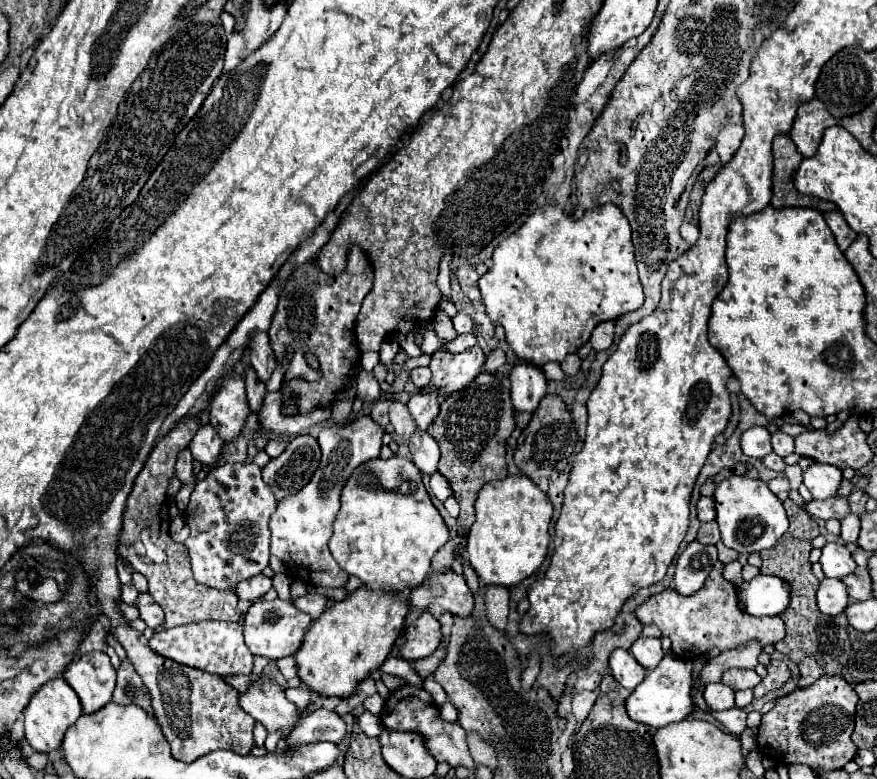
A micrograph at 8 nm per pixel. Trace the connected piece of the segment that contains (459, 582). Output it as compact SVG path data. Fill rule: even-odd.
M452 570L444 574L432 574L420 588L410 592L408 602L420 610L434 602L458 618L468 618L474 610L474 594L470 592L464 576Z

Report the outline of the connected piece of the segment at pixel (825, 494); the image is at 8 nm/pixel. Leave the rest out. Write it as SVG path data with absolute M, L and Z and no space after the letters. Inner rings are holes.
M814 462L806 472L804 472L804 484L810 490L814 500L828 500L834 498L840 482L842 482L842 470L832 466L832 464L820 464Z

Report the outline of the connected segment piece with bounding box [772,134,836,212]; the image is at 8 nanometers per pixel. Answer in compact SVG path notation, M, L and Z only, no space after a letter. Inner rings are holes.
M788 134L776 136L774 138L774 196L772 196L772 206L774 208L788 208L788 206L802 206L802 208L816 208L820 212L830 212L836 210L836 204L806 196L796 192L794 186L794 172L802 162L802 154L796 150L796 144Z

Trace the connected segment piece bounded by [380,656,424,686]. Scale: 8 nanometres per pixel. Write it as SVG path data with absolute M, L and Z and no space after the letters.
M388 656L386 662L380 666L380 670L388 672L388 674L394 674L394 676L400 676L412 686L422 686L424 684L424 680L418 676L412 662L406 660L406 658L400 658L400 656Z

